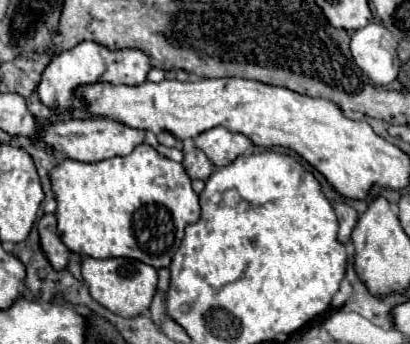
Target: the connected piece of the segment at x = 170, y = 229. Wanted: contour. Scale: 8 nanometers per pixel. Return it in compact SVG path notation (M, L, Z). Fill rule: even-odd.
M147 143L125 157L97 163L65 159L51 171L51 187L57 199L59 239L69 251L93 259L127 257L155 269L169 267L173 253L181 247L185 227L201 217L199 197L183 165L159 155Z

